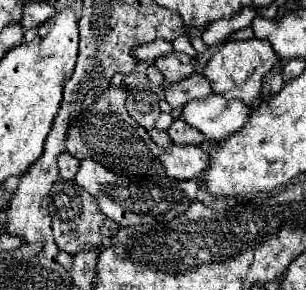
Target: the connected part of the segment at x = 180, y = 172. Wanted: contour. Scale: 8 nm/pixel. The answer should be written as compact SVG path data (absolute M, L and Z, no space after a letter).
M170 146L160 160L166 174L176 180L198 178L208 168L208 154L200 146Z

